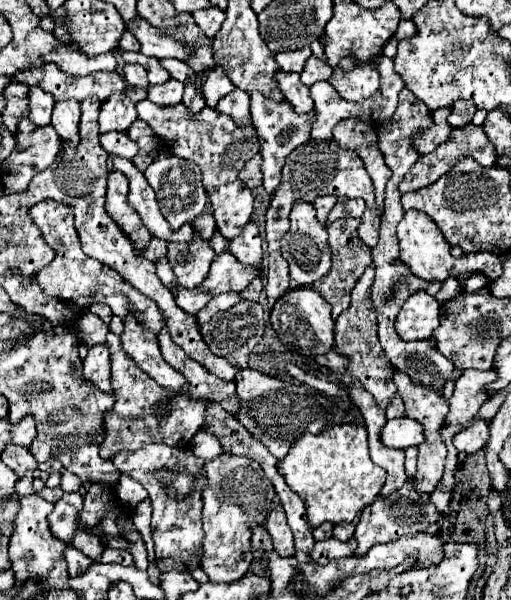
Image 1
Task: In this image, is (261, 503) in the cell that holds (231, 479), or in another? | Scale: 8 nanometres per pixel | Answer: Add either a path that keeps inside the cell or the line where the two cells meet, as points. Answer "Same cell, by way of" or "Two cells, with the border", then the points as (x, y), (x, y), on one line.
Same cell, by way of (242, 497)

